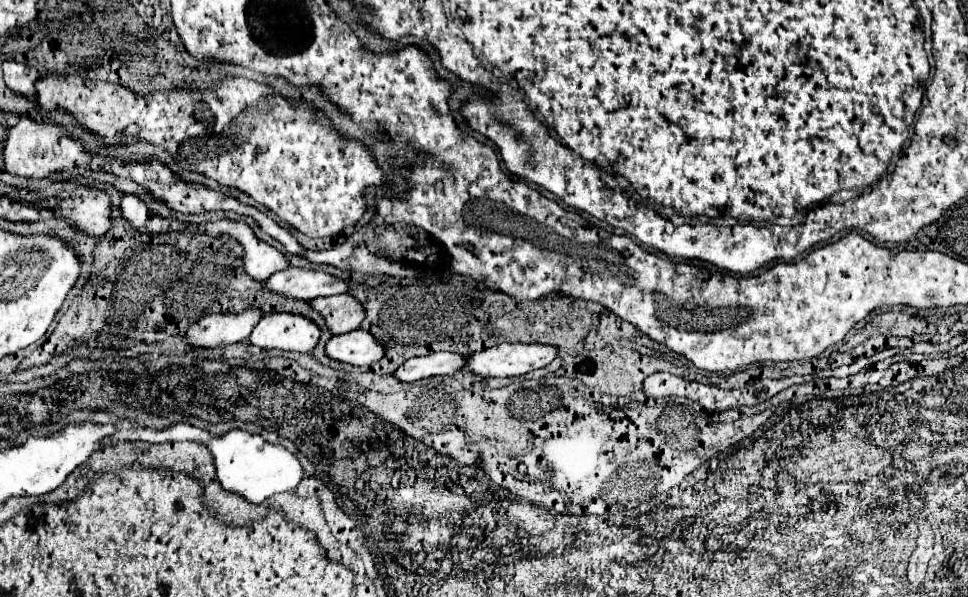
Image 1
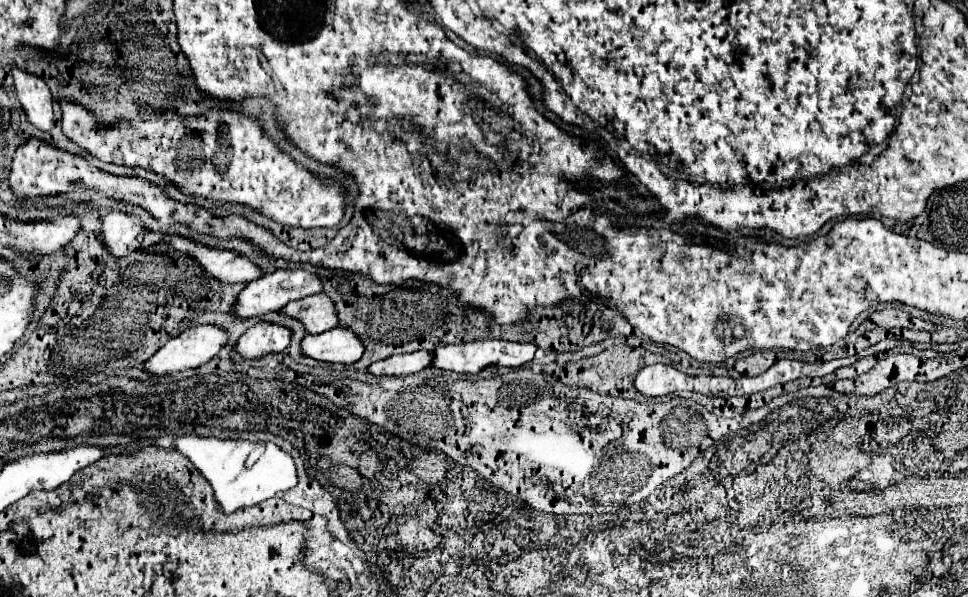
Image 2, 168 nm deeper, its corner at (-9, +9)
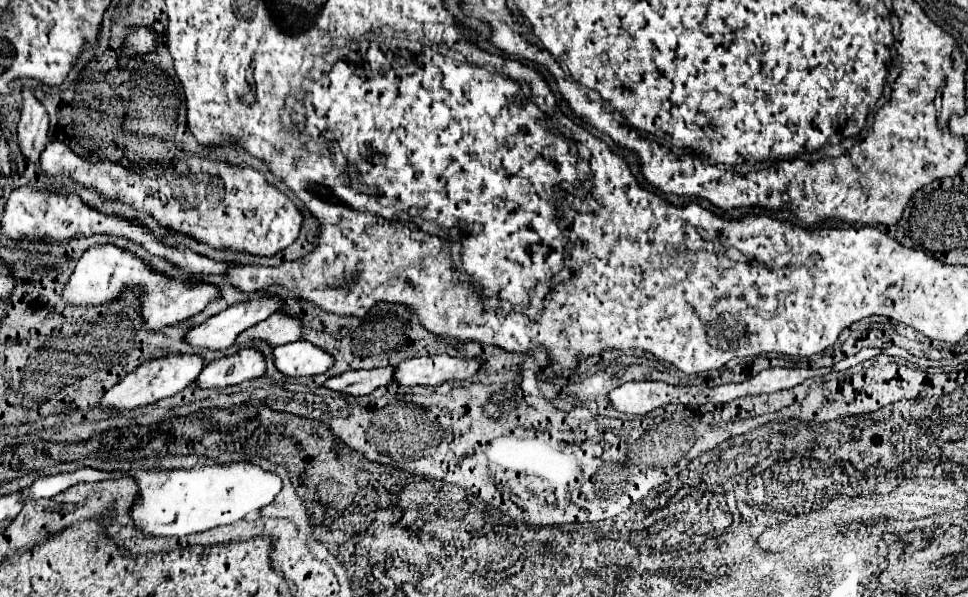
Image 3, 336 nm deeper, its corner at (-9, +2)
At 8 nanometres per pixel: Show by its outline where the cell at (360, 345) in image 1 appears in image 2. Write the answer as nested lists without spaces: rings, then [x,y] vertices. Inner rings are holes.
[[[332,328],[322,334],[306,334],[300,342],[302,356],[328,364],[354,364],[362,356],[362,342],[344,328]]]

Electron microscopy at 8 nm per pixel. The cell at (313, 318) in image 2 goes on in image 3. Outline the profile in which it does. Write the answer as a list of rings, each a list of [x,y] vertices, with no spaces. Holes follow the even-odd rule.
[[[278,311],[274,315],[270,315],[266,321],[250,327],[248,331],[244,331],[236,343],[244,343],[250,339],[260,339],[260,341],[268,341],[270,345],[286,345],[286,343],[294,343],[298,339],[302,339],[302,323],[298,323],[298,319],[294,319],[292,315],[286,315],[284,311]]]

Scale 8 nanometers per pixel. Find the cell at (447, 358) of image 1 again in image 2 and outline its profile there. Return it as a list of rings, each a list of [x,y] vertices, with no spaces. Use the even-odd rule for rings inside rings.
[[[414,352],[414,354],[398,354],[390,356],[386,360],[374,362],[366,368],[372,376],[404,376],[404,374],[416,374],[426,368],[426,360],[430,360],[430,352]]]

